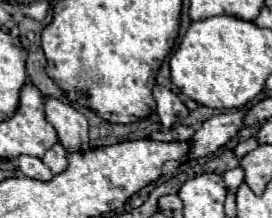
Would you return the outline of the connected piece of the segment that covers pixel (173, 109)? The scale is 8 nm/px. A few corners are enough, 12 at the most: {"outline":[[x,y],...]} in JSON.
{"outline":[[154,85],[158,117],[164,127],[188,117],[180,97]]}

